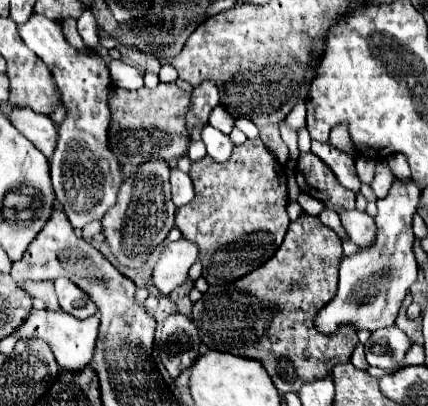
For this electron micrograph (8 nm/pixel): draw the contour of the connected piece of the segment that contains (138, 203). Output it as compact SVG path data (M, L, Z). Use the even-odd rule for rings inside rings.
M147 161L139 165L139 171L123 183L117 205L111 207L101 219L103 235L123 267L141 269L147 257L167 239L173 229L173 215L175 205L171 201L169 165L165 161Z

